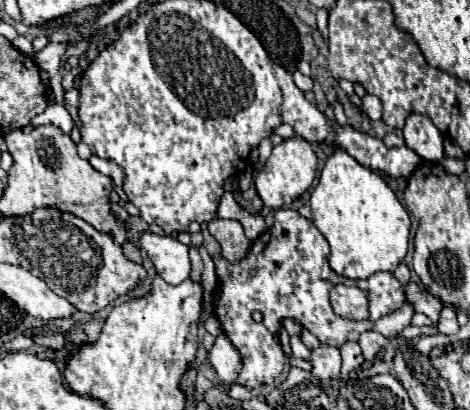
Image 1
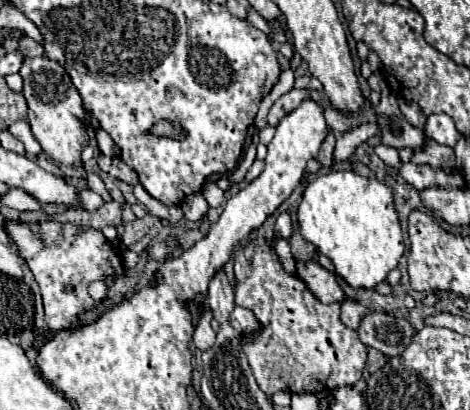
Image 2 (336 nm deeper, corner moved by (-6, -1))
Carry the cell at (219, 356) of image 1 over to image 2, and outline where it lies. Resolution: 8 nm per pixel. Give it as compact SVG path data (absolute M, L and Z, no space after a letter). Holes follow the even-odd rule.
M206 310L206 312L202 314L198 326L194 328L192 340L194 340L194 344L196 344L198 350L208 350L208 348L214 344L214 340L216 340L216 332L212 330L210 320L212 320L212 312Z

